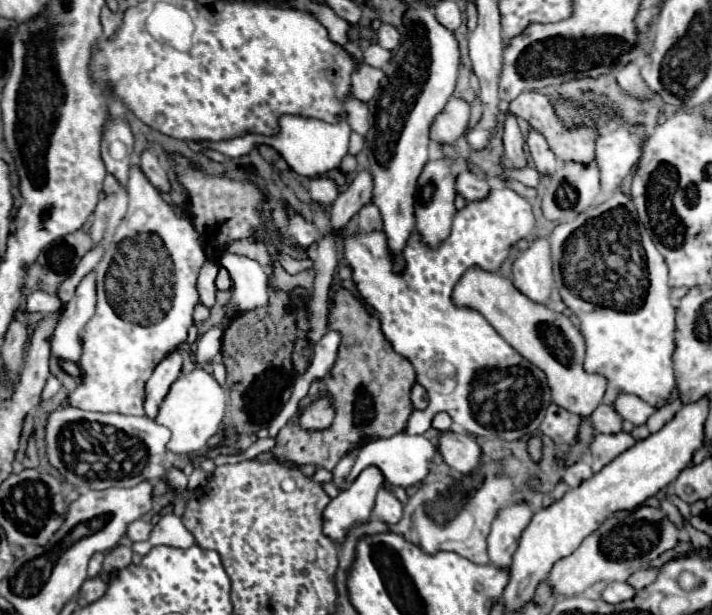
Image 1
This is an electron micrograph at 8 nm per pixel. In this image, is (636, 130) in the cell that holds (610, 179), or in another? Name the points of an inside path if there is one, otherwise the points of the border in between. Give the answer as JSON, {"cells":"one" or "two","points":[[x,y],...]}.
{"cells":"one","points":[[627,141]]}

